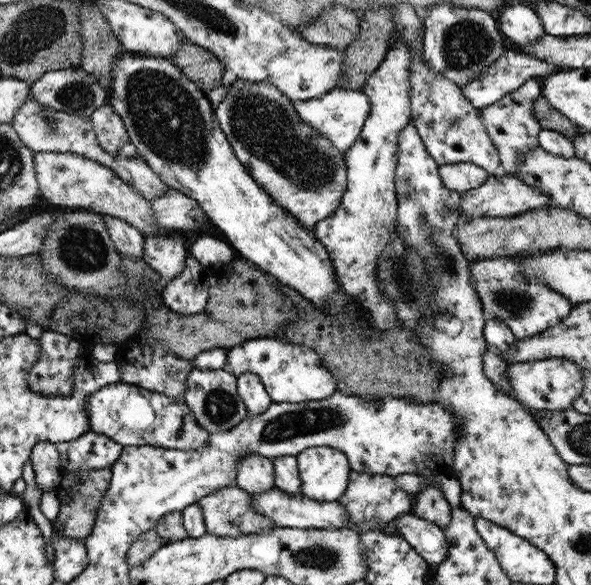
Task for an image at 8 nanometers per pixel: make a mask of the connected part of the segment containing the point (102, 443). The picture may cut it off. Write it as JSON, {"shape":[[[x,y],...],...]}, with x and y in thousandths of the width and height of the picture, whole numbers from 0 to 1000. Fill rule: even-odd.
{"shape":[[[152,738],[117,756],[96,756],[107,805],[188,800],[208,762],[169,740]]]}

